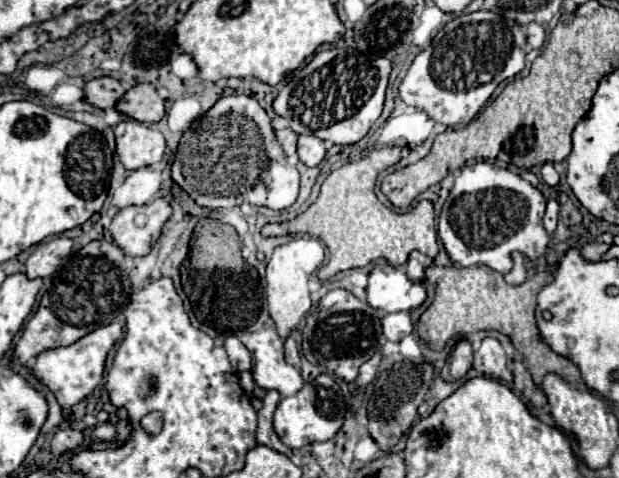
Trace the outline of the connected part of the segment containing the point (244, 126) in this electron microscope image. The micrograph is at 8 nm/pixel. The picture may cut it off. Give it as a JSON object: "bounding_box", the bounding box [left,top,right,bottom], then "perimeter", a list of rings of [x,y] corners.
{"bounding_box":[171,94,299,210],"perimeter":[[[245,94],[219,98],[207,114],[183,132],[171,176],[199,206],[211,210],[225,206],[227,198],[239,196],[255,206],[283,210],[299,194],[299,172],[287,164],[283,148],[275,140],[271,118],[255,98]]]}

